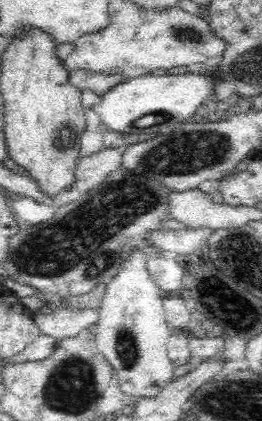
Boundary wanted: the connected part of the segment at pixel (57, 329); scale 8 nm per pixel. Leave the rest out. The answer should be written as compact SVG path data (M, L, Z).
M60 305L54 309L33 312L32 316L41 333L57 340L76 337L83 329L94 329L98 319L95 309L71 311L69 307Z

